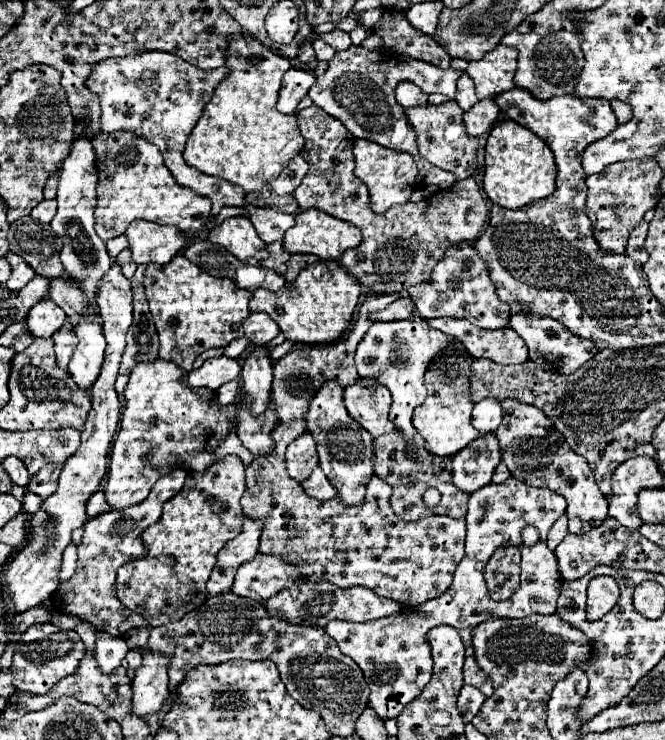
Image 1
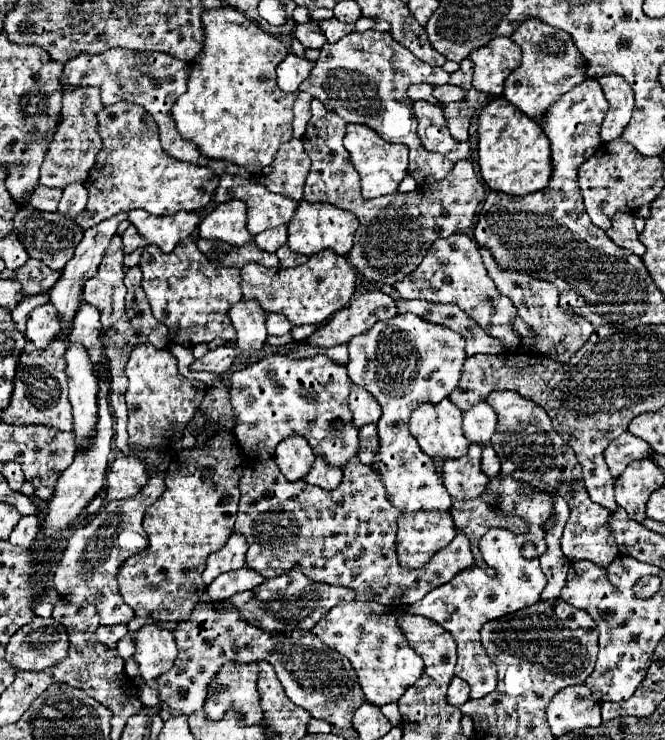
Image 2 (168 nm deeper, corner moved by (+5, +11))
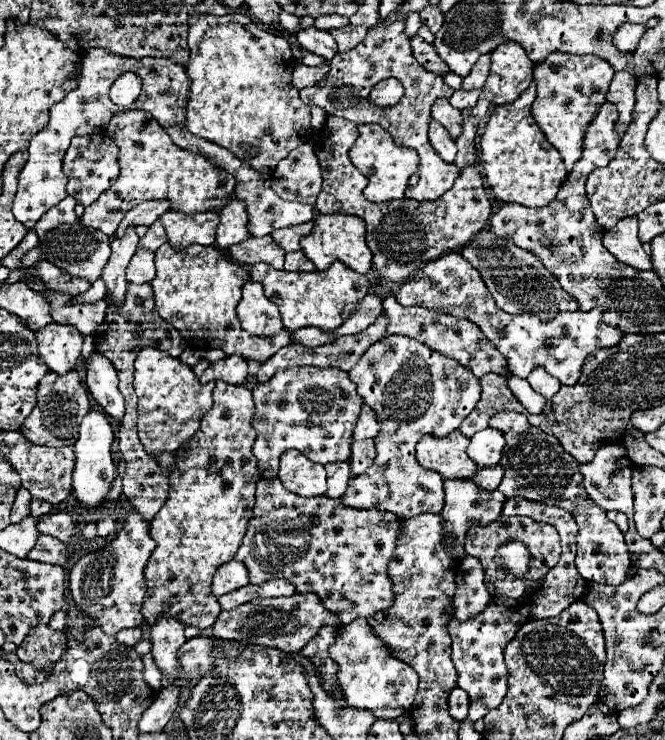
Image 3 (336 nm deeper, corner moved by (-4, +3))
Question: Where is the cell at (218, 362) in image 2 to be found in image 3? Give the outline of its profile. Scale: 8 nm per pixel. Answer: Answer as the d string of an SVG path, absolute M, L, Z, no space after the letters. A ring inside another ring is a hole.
M227 356L219 362L213 362L203 376L199 378L201 382L211 382L211 380L221 380L227 384L245 384L247 380L247 362L243 356Z

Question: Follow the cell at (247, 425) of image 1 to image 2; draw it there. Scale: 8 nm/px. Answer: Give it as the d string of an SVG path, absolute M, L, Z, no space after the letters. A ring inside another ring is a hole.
M316 354L314 358L302 358L302 360L292 360L286 356L268 356L252 366L246 366L240 372L234 372L230 384L230 396L238 416L234 434L242 452L248 458L254 456L256 460L268 460L280 440L296 434L306 438L310 448L314 452L320 452L324 460L344 468L344 464L358 452L358 430L352 424L352 412L348 408L350 388L352 382L346 374L346 366L336 364L324 354Z

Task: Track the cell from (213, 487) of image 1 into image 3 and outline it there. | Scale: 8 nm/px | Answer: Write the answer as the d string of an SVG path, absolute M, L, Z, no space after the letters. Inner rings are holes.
M217 382L213 390L213 408L201 418L199 430L175 452L177 464L169 476L169 498L151 520L151 538L157 542L157 548L153 550L145 566L147 594L141 606L141 614L149 626L153 626L159 616L169 614L185 626L205 630L213 626L215 618L221 612L217 598L211 594L211 580L215 570L221 564L233 560L237 554L253 510L255 482L261 478L257 460L251 452L253 440L257 438L257 432L251 426L253 414L255 404L247 386L231 386L225 382Z

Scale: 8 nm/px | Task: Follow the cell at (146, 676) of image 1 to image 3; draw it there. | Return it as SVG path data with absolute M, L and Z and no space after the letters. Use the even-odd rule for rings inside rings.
M161 616L151 628L151 654L159 672L165 676L177 676L181 672L177 650L185 644L183 630L185 626L171 616Z

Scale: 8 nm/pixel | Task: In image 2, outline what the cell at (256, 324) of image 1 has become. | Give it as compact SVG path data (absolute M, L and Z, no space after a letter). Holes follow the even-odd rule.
M268 314L266 328L268 328L268 334L284 336L284 334L290 334L290 330L292 330L294 326L290 324L290 320L286 320L284 314Z

